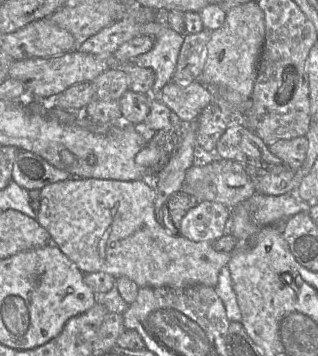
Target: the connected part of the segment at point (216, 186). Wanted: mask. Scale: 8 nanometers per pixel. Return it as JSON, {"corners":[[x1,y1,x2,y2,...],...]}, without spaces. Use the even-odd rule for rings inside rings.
{"corners":[[217,159,208,164,194,164,185,173,182,191,195,197,198,202,218,202,229,209,256,193,254,185,245,173,245,165,233,160]]}

